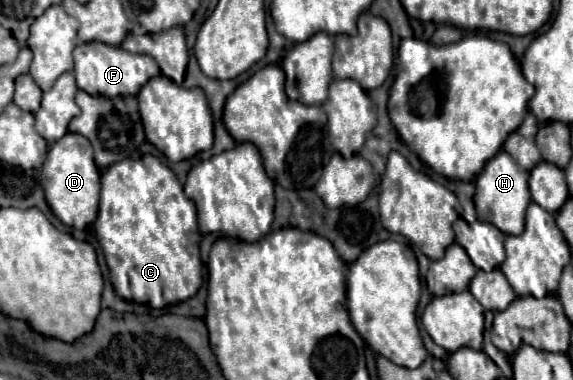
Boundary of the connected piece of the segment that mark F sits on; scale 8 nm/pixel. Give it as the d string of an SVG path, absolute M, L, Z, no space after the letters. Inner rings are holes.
M89 42L81 44L73 52L75 58L75 80L81 90L93 96L135 96L139 88L153 76L157 76L161 70L157 70L157 62L149 56L139 56L139 54L129 54L119 46L109 46L103 42Z

